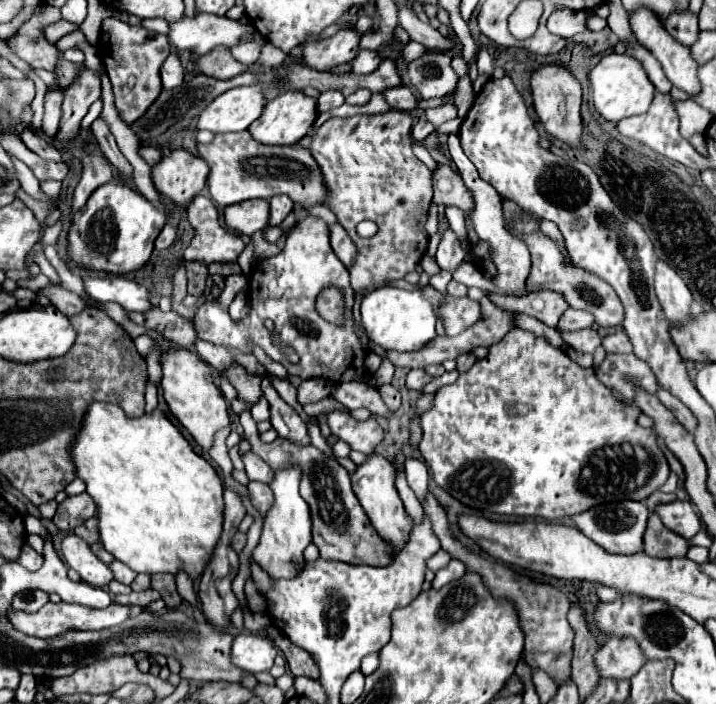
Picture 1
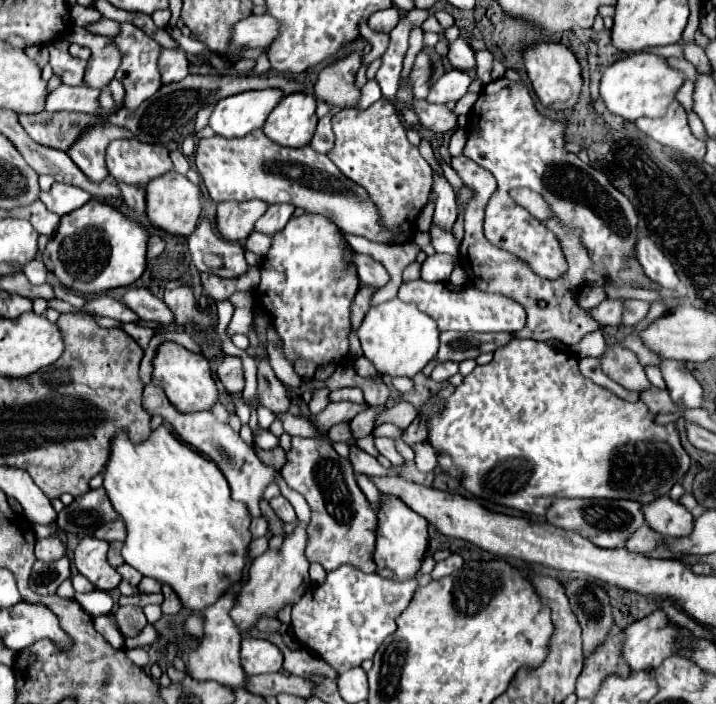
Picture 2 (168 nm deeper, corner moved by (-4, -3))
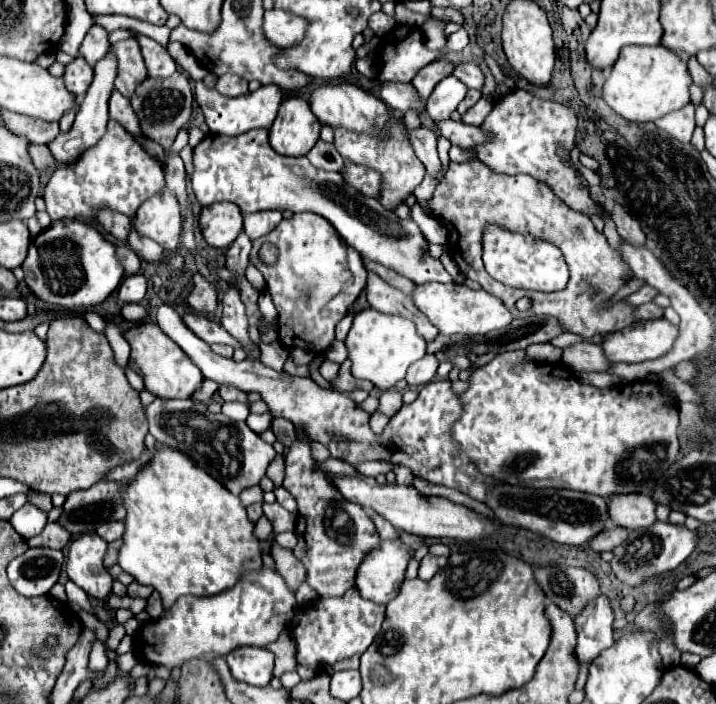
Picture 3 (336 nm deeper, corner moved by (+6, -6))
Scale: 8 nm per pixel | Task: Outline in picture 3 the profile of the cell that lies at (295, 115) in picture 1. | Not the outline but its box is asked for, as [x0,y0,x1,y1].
[268,97,320,157]

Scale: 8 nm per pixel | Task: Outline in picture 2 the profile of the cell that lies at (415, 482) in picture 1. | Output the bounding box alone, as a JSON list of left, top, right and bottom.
[292,566,418,674]

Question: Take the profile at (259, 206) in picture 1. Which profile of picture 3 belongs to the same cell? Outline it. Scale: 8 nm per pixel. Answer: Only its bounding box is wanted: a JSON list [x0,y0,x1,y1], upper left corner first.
[200,203,242,247]

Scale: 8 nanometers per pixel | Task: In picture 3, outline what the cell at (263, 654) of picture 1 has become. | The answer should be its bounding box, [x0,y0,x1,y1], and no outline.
[226,647,274,687]

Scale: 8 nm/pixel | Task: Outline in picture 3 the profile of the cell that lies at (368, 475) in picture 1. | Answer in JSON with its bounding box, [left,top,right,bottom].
[358,539,412,603]

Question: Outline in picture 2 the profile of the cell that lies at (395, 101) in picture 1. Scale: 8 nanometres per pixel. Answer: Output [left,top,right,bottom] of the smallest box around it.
[414,100,458,134]

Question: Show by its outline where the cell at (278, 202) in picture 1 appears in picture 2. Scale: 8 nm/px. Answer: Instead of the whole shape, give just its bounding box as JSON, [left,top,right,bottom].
[254,204,294,234]

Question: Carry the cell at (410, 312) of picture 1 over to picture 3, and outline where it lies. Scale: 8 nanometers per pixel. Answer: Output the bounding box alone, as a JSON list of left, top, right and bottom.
[344,307,426,391]

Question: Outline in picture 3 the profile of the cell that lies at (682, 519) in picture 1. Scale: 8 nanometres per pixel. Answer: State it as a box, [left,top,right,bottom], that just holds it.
[608,495,656,529]

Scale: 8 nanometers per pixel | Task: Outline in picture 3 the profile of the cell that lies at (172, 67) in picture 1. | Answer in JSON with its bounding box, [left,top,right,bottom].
[132,31,176,77]

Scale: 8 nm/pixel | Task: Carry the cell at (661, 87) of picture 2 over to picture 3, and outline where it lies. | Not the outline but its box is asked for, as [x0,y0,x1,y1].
[602,45,690,123]

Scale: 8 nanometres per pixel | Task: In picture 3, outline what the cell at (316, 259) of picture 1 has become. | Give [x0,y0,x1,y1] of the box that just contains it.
[250,213,364,353]

